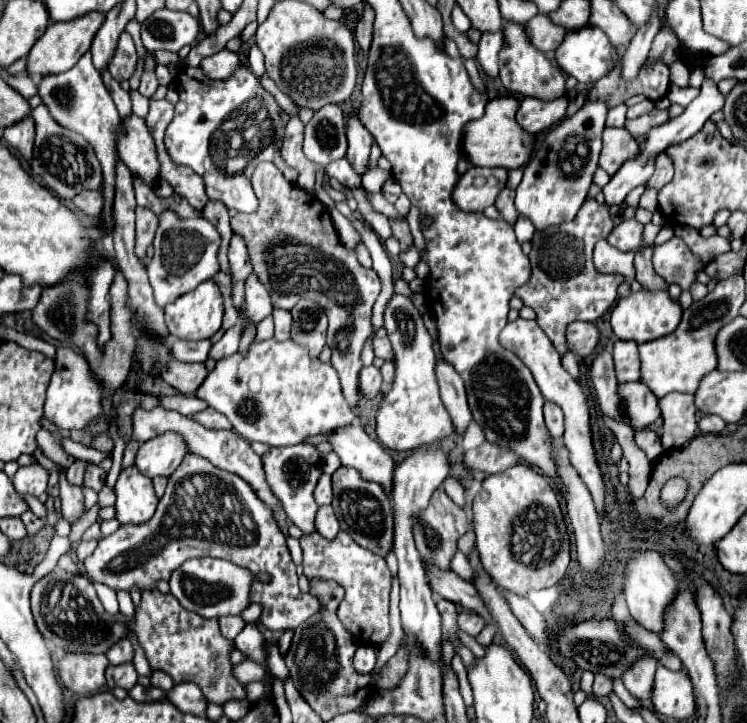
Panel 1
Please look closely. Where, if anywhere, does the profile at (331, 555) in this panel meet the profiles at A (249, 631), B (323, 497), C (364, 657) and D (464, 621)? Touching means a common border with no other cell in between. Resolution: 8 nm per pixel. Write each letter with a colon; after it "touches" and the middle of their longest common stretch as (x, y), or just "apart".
A: apart
B: apart
C: touches (366, 644)
D: apart

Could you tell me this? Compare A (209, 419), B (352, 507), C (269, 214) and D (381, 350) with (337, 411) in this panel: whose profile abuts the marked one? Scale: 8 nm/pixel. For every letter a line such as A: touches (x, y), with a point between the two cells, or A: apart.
A: touches (223, 414)
B: apart
C: touches (340, 387)
D: apart

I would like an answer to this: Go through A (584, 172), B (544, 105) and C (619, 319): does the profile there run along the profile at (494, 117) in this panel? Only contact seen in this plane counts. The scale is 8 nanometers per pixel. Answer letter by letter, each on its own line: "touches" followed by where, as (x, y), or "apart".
A: touches (533, 153)
B: touches (519, 122)
C: apart

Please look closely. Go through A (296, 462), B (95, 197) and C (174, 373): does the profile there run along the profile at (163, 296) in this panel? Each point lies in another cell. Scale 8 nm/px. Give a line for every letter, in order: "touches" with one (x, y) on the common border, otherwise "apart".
A: apart
B: apart
C: apart

